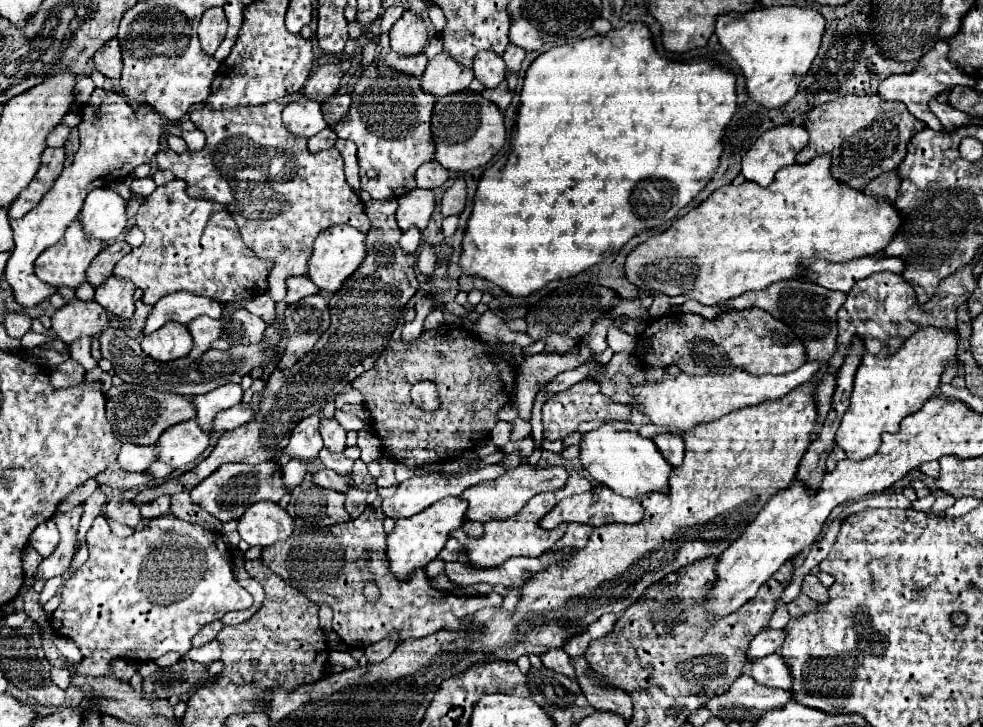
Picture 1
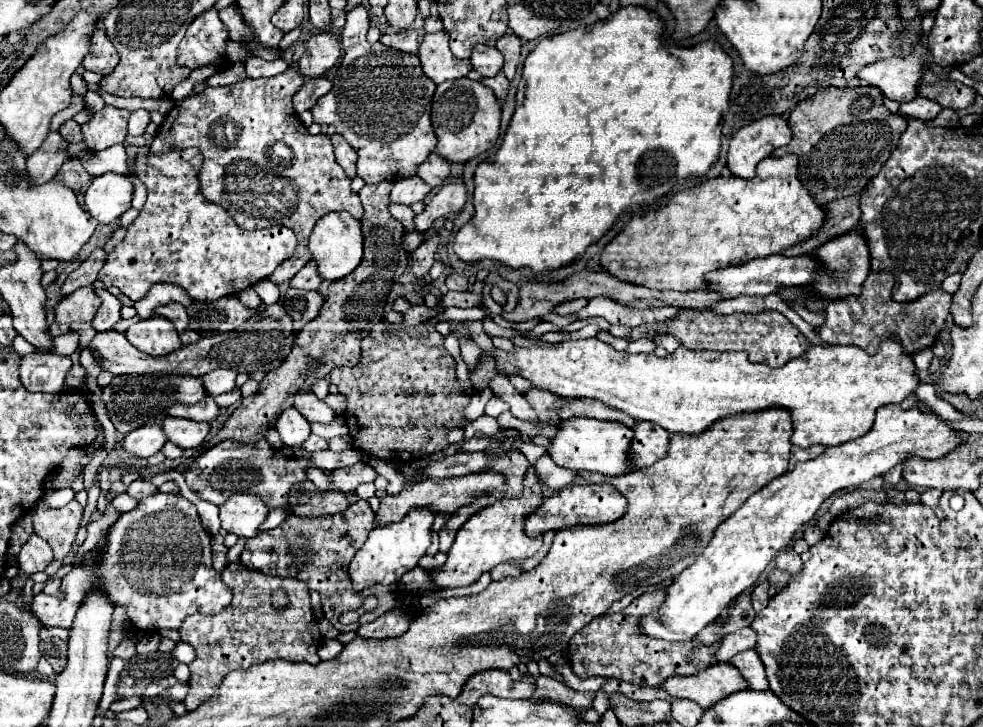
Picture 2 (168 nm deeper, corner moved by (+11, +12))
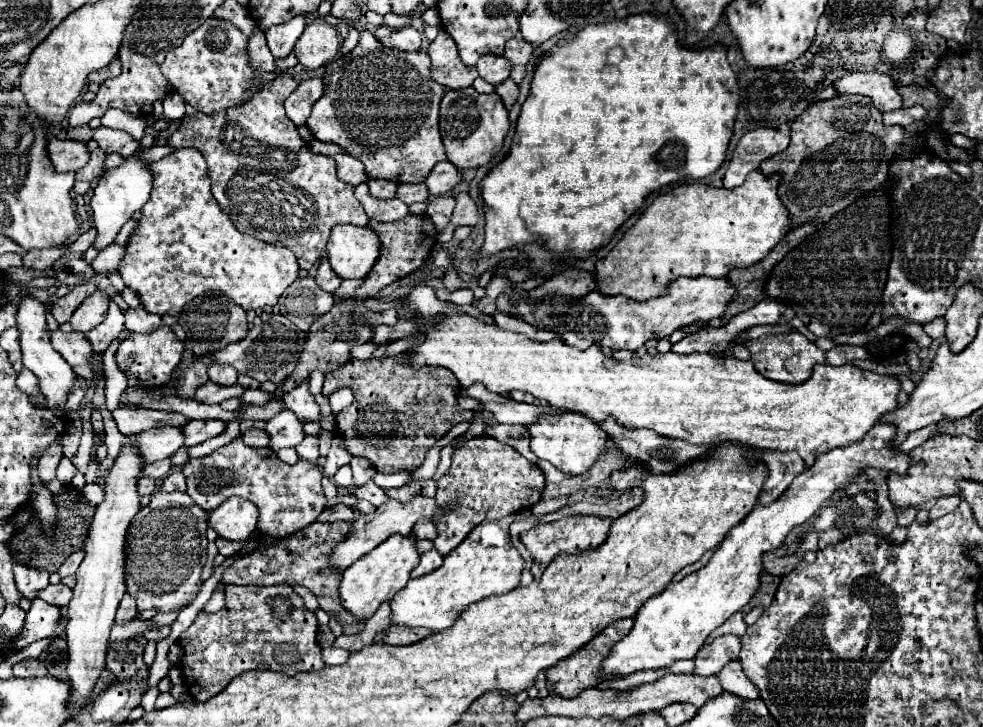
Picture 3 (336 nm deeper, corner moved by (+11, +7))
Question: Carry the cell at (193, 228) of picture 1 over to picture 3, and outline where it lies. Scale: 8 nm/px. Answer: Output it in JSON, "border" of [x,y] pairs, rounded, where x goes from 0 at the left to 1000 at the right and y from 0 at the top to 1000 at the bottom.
{"border":[[[179,205],[175,213],[155,224],[153,230],[157,241],[155,265],[144,285],[140,312],[132,323],[128,351],[120,367],[120,376],[124,378],[128,395],[136,398],[142,406],[144,420],[159,433],[181,433],[191,414],[205,406],[208,400],[226,400],[250,431],[271,420],[281,420],[289,398],[303,384],[305,367],[299,348],[293,340],[275,337],[250,320],[244,320],[236,309],[234,298],[226,293],[224,282],[214,265],[210,221],[199,205]]]}

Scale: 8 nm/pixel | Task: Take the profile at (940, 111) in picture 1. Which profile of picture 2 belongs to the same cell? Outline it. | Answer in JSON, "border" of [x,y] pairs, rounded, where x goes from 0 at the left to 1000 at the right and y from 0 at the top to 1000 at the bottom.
{"border":[[[932,132],[930,138],[920,140],[916,146],[918,160],[928,160],[928,162],[936,162],[936,165],[948,165],[957,151],[956,143],[940,135],[940,132]]]}

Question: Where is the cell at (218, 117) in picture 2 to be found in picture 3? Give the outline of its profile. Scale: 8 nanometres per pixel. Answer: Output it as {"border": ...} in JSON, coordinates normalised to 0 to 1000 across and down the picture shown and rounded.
{"border":[[[285,100],[275,117],[269,117],[248,147],[238,147],[224,153],[220,158],[199,155],[185,164],[185,175],[175,183],[171,199],[175,202],[197,202],[212,224],[212,243],[216,249],[216,268],[236,301],[238,312],[254,326],[271,334],[289,337],[299,345],[307,370],[315,373],[330,351],[336,318],[340,309],[372,309],[374,298],[360,271],[360,257],[352,254],[342,243],[342,224],[338,216],[321,213],[305,191],[301,172],[291,161],[289,139],[303,120],[303,114],[293,103]]]}

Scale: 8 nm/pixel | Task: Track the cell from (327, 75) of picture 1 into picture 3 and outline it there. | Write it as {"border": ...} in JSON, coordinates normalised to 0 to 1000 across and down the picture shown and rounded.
{"border":[[[319,26],[311,34],[307,51],[301,56],[299,73],[305,89],[313,95],[323,95],[344,78],[346,70],[346,48],[340,34],[330,26]]]}

